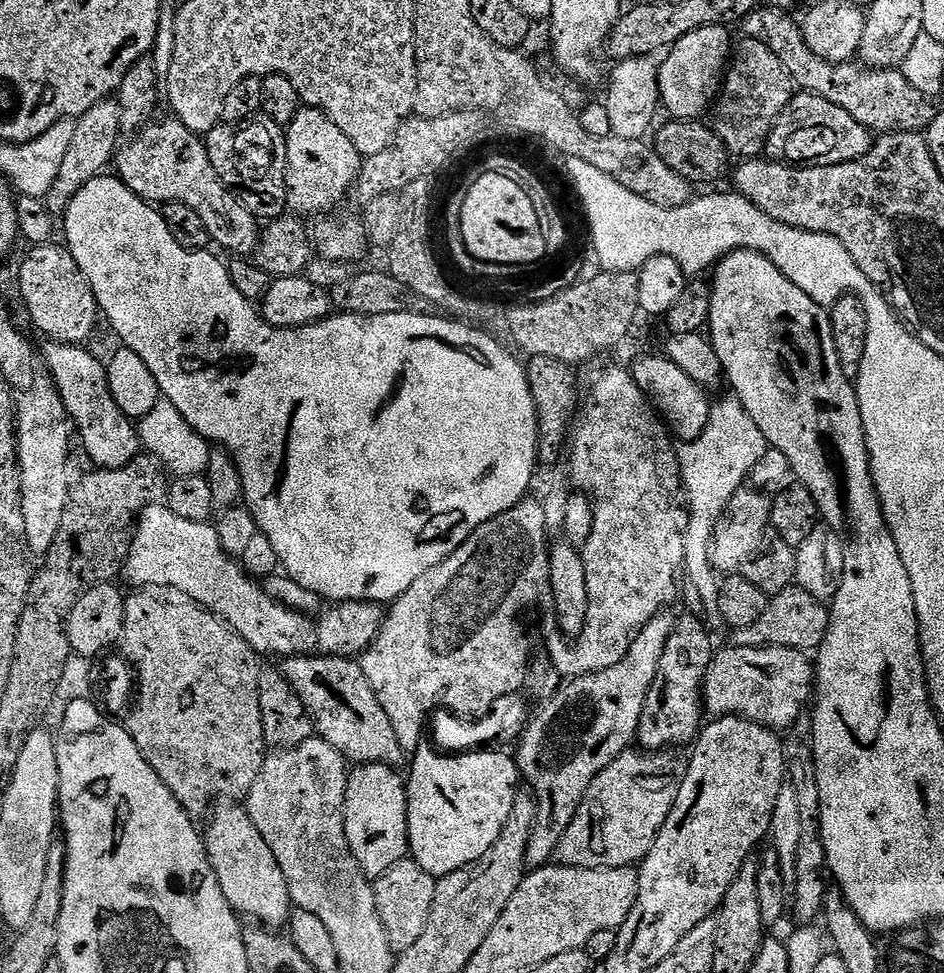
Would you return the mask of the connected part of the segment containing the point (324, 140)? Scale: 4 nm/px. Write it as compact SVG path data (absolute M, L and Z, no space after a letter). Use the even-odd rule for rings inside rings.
M301 107L292 124L287 125L286 166L288 167L288 208L301 217L309 218L315 212L328 212L360 179L362 157L360 151L338 130L335 122L319 108Z

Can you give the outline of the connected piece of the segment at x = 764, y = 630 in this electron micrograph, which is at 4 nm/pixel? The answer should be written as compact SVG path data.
M797 586L784 589L768 601L762 616L750 627L734 630L728 640L732 648L788 648L803 652L819 649L828 632L829 609Z

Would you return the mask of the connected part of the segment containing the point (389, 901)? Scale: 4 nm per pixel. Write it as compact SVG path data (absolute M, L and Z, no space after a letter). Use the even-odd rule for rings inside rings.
M411 858L399 860L375 881L378 914L382 918L382 926L386 930L386 938L393 953L410 950L410 946L414 946L414 942L422 938L422 930L426 930L426 918L434 902L436 882L437 877L426 874L426 870L422 870L422 866L418 866Z

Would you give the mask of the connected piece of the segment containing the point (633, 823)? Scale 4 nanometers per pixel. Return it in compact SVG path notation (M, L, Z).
M629 750L594 778L556 848L555 859L563 867L627 868L648 857L674 806L682 779L681 765L671 764L664 756Z

